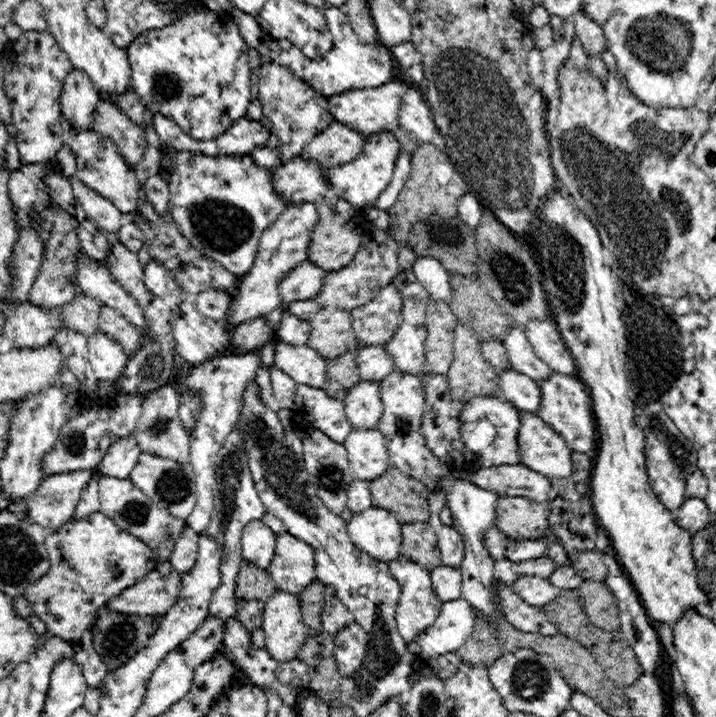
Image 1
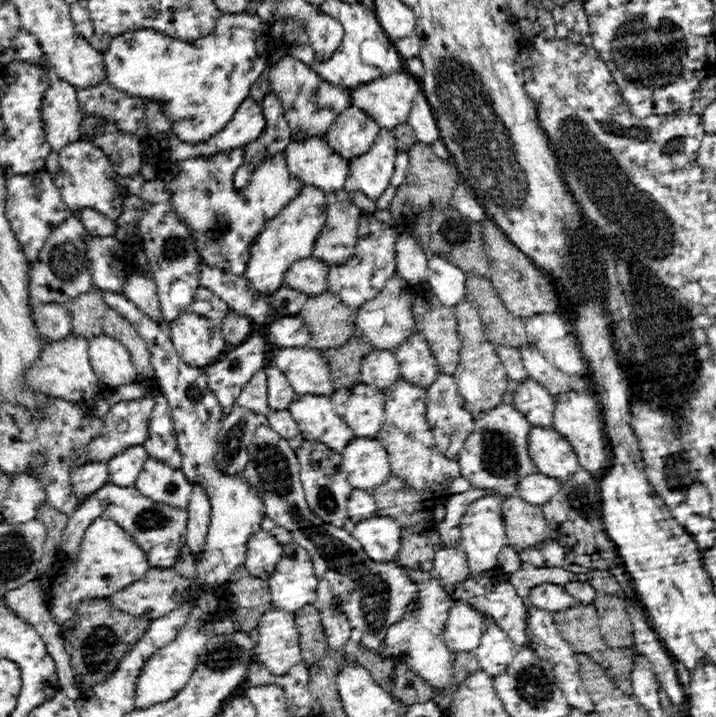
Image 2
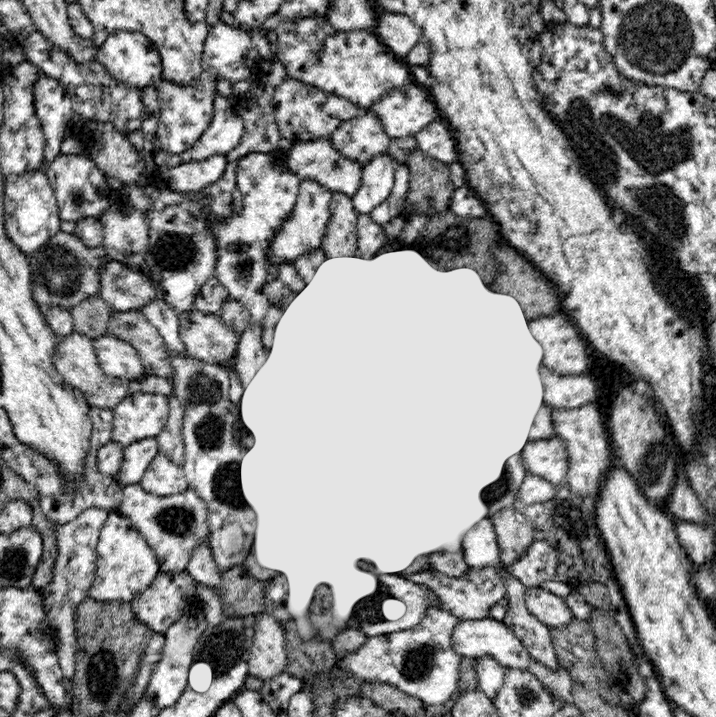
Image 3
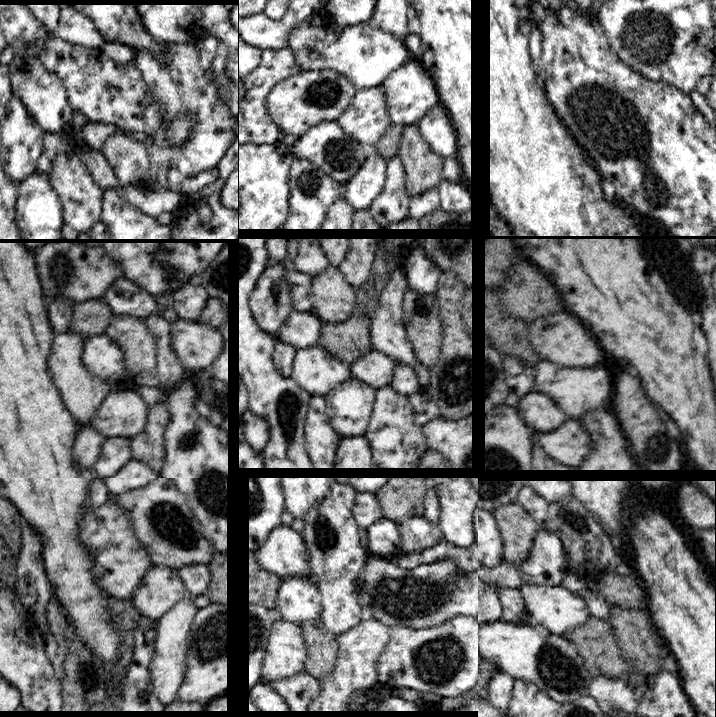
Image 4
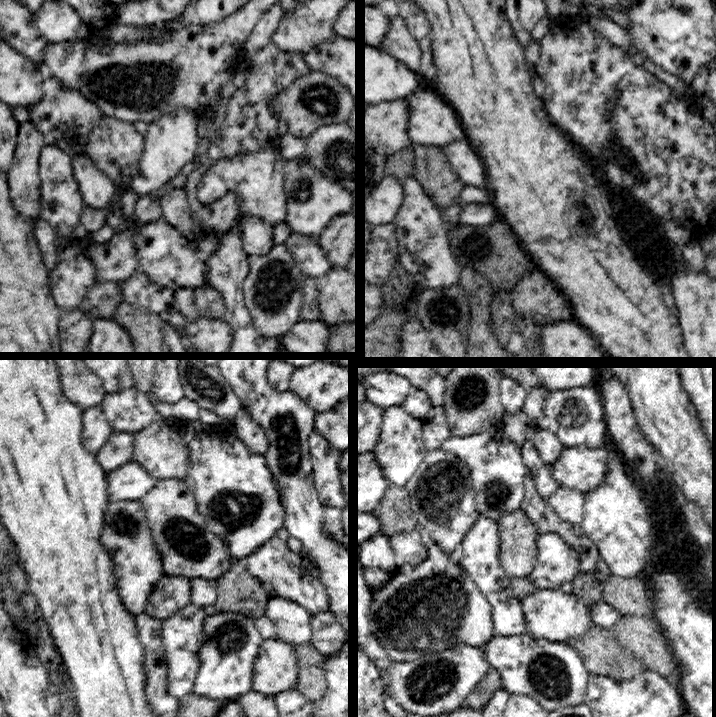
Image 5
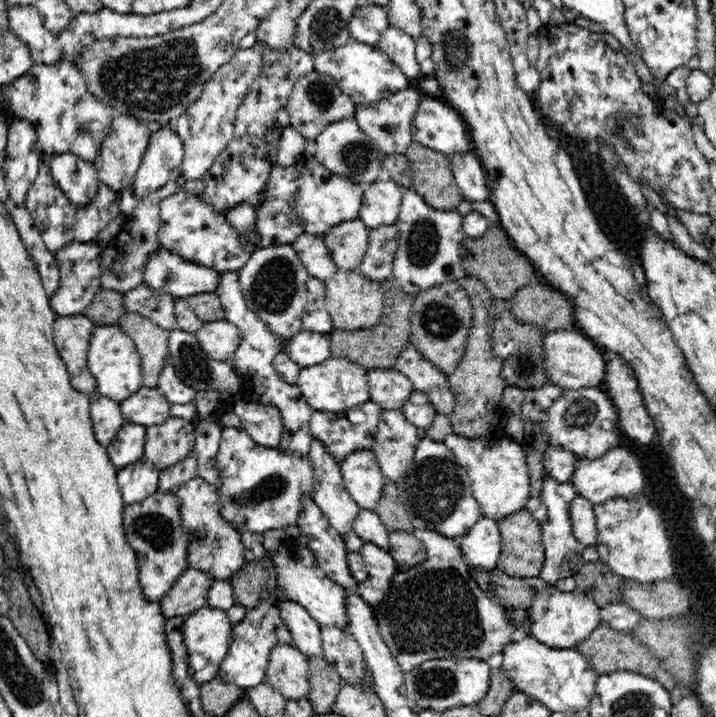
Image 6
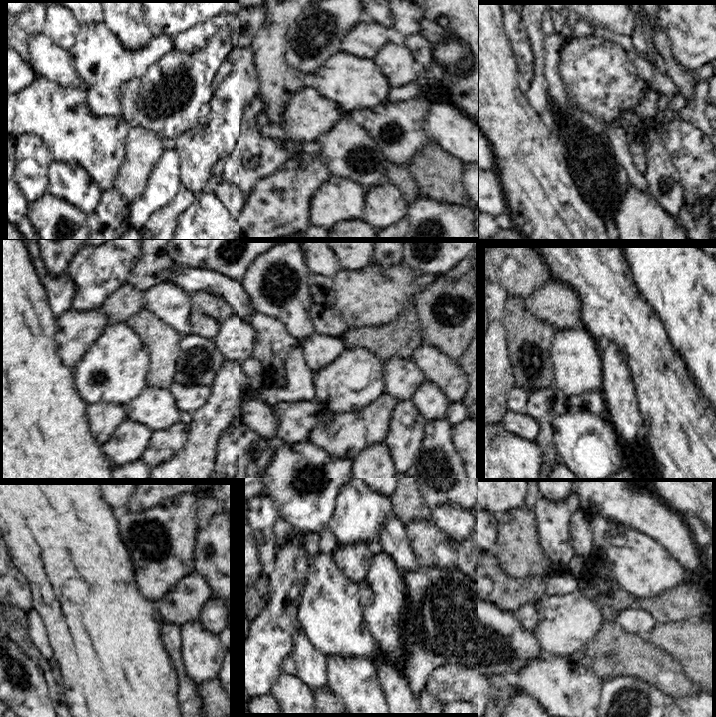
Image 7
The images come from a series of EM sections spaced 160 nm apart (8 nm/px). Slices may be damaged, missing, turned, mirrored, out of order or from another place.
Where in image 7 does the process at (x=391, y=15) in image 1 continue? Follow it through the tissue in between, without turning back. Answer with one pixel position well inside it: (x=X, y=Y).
(x=395, y=60)

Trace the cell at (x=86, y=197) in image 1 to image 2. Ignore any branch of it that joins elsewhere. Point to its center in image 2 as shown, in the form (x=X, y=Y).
(x=61, y=271)

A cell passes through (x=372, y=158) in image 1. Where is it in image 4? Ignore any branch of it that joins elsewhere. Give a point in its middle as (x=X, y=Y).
(x=361, y=193)

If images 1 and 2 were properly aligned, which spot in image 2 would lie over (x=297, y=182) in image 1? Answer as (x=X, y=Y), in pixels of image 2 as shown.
(x=300, y=174)

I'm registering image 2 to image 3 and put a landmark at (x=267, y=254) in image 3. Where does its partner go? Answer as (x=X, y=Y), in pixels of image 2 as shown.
(x=260, y=259)

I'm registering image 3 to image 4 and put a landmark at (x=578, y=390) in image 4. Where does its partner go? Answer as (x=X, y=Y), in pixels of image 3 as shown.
(x=573, y=399)

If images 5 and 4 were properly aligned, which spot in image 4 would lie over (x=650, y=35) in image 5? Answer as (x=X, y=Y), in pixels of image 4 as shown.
(x=649, y=37)

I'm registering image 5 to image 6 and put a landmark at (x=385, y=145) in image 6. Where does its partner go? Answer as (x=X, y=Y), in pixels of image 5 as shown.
(x=391, y=147)

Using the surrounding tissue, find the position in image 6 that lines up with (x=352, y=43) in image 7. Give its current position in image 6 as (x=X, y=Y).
(x=361, y=34)

